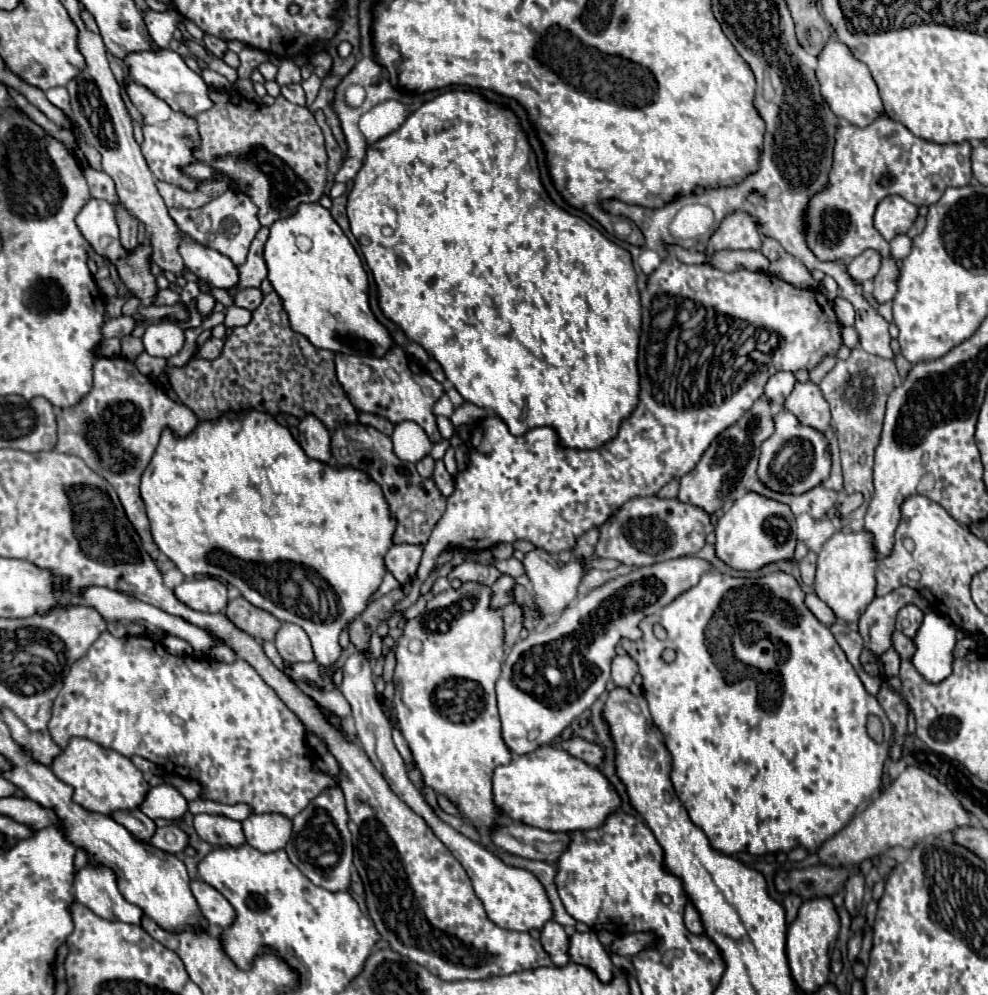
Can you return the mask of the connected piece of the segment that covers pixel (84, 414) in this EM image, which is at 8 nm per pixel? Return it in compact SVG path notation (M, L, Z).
M100 357L94 361L94 383L88 395L76 405L56 413L58 443L56 451L80 457L92 471L114 485L120 503L130 523L138 529L144 541L152 541L146 509L140 497L140 475L150 463L164 427L186 435L194 429L198 419L190 409L174 403L156 383L142 375L132 361L124 357Z

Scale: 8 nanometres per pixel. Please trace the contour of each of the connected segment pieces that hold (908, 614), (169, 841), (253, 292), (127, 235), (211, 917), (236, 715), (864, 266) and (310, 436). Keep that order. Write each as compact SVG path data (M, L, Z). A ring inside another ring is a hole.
M906 605L906 609L902 609L902 611L898 613L898 621L904 621L904 619L906 619L906 621L910 623L906 629L902 629L904 635L914 637L916 631L918 631L918 627L922 625L922 617L924 617L924 613L922 613L918 607L914 607L914 605Z
M170 823L166 827L156 827L156 833L148 839L148 845L164 853L176 855L176 853L182 853L190 845L190 837L178 825Z
M244 289L240 293L234 295L234 305L238 307L244 307L248 311L254 311L260 303L262 303L262 291L260 289Z
M124 207L116 209L116 219L118 219L118 227L120 227L120 243L122 243L122 247L128 253L136 251L136 245L138 245L138 239L136 239L138 221L134 217L130 217Z
M198 879L190 883L190 889L198 901L202 915L206 917L206 921L210 925L218 925L218 927L226 929L236 921L234 907L222 897L222 893L214 893L214 889L210 889L210 885L202 885L202 881L198 881Z
M108 631L100 633L100 637L90 645L88 653L84 657L80 657L72 665L68 677L64 679L64 687L58 693L56 701L54 701L52 719L50 719L48 729L50 729L50 737L54 739L54 743L58 747L62 747L62 749L68 745L70 737L86 737L86 739L90 739L90 741L94 741L94 743L98 743L98 745L102 745L106 749L118 751L124 757L140 755L140 757L144 757L144 759L164 767L164 771L168 771L170 775L178 775L178 777L200 781L202 787L204 787L204 793L202 793L204 799L214 799L214 801L230 803L230 805L234 805L234 803L248 803L254 809L254 813L282 813L282 815L292 819L318 793L322 793L322 789L326 789L326 785L334 785L336 783L332 777L328 777L324 773L314 773L312 771L312 751L306 745L306 727L282 703L282 699L274 693L274 689L270 689L262 681L262 677L250 665L246 665L246 661L236 659L234 663L222 663L222 661L214 661L210 657L206 657L204 661L198 659L198 657L176 657L176 655L170 655L160 643L156 643L154 639L150 639L146 635L140 635L140 637L126 635L124 639L118 639L112 633L108 633ZM210 769L216 769L214 777L210 775Z
M868 249L868 251L862 253L862 255L858 255L856 259L852 259L852 261L846 265L848 275L850 275L852 281L858 283L858 285L862 285L864 281L872 279L872 277L878 273L878 269L880 269L880 257L878 257L878 253L874 253L872 249Z
M310 415L300 423L298 431L300 431L300 445L304 453L316 461L328 463L332 457L328 429L314 415Z

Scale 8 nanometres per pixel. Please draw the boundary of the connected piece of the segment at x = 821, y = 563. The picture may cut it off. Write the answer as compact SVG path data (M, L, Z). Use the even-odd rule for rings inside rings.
M842 529L836 531L818 553L818 571L816 571L816 595L836 613L838 619L858 621L862 609L876 595L876 569L878 569L878 553L874 547L874 537L870 531L860 529Z

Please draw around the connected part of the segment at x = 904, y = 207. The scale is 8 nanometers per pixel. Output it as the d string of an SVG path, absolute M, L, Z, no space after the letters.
M890 195L878 203L878 209L874 215L874 227L880 231L880 235L886 241L892 241L896 235L908 233L916 217L918 217L916 205L908 203L900 195Z

